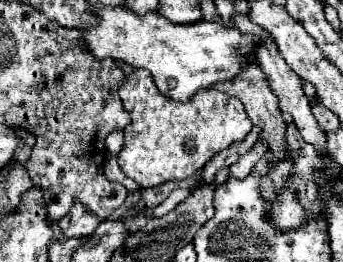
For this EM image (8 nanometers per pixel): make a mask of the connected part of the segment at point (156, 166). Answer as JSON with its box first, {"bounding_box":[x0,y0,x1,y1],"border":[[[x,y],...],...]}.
{"bounding_box":[117,71,253,187],"border":[[[149,71],[127,75],[119,89],[119,97],[125,111],[131,115],[131,123],[123,131],[125,145],[117,159],[123,173],[141,187],[193,177],[213,155],[227,149],[231,143],[245,139],[253,127],[239,99],[209,89],[199,91],[193,103],[173,103],[173,99],[159,93]]]}

